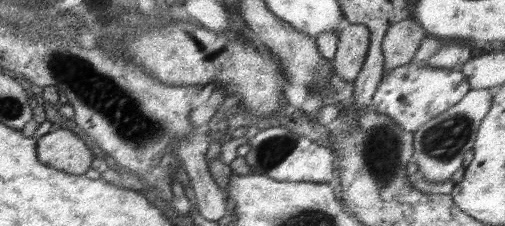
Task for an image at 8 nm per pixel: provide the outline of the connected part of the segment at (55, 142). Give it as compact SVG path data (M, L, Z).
M58 129L38 137L36 156L44 165L76 175L88 171L94 158L79 134L68 129Z

